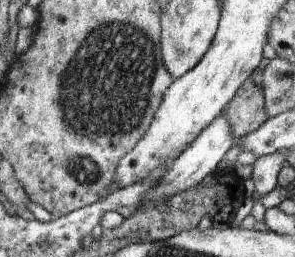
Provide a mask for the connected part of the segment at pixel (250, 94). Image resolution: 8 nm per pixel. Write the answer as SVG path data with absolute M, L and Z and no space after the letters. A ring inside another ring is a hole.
M249 79L226 106L224 116L228 119L232 133L237 139L256 131L268 120L263 93L263 89L257 88L255 82Z

